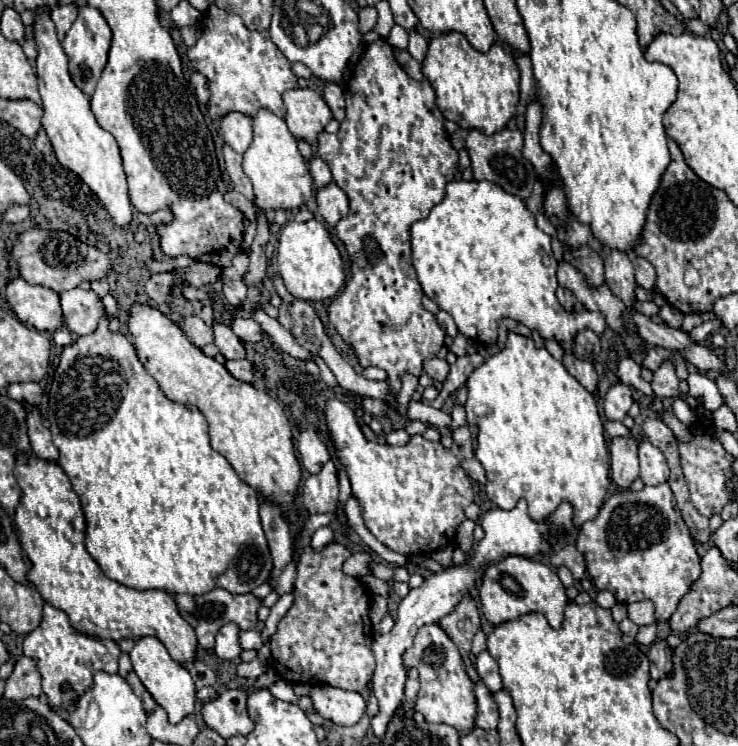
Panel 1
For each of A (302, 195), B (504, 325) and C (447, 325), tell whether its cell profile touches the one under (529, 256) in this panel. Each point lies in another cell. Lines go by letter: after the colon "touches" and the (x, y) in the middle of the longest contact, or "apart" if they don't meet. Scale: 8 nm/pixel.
A: apart
B: touches (511, 319)
C: touches (452, 318)

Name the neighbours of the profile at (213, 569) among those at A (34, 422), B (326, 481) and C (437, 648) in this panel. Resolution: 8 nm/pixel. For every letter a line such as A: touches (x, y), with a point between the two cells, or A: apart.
A: touches (54, 444)
B: apart
C: apart

